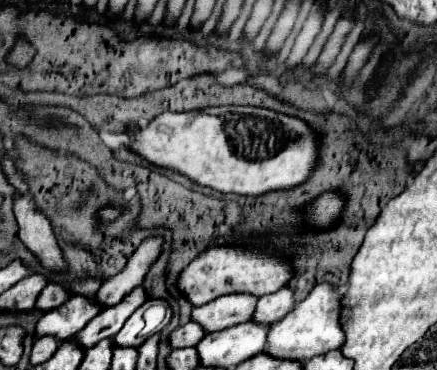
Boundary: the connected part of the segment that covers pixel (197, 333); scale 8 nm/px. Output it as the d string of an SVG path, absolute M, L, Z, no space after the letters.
M189 321L187 325L175 329L169 339L171 339L173 349L177 349L177 347L195 347L203 337L205 337L203 327L195 321Z

